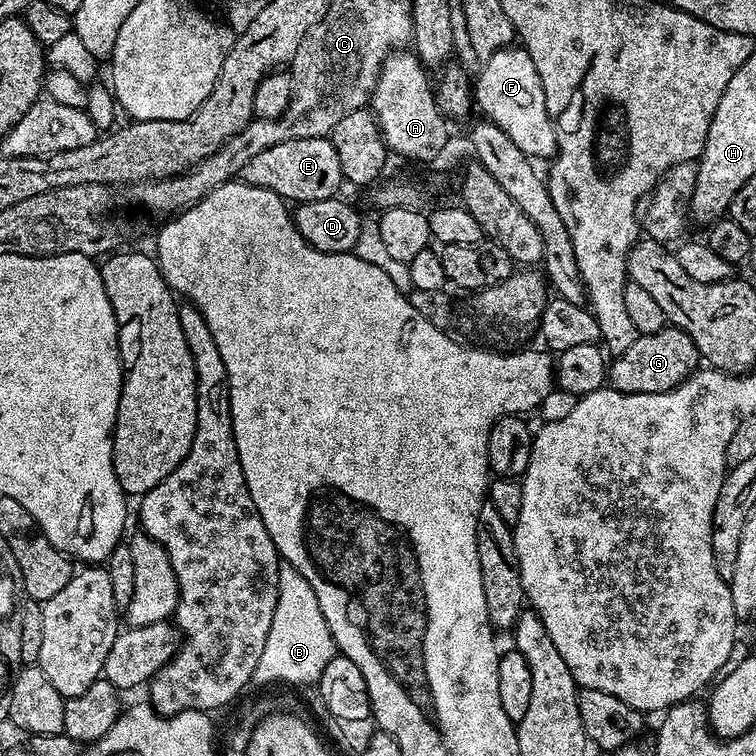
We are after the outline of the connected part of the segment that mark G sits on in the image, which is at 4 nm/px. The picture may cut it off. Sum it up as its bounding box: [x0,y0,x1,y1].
[607,326,700,394]

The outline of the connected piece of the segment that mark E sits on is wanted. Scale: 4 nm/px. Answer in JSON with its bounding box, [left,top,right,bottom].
[239,136,345,204]

